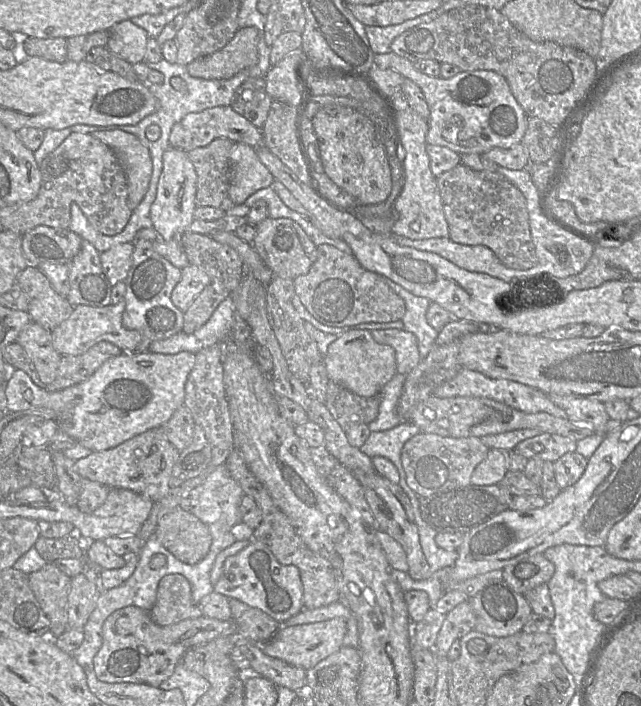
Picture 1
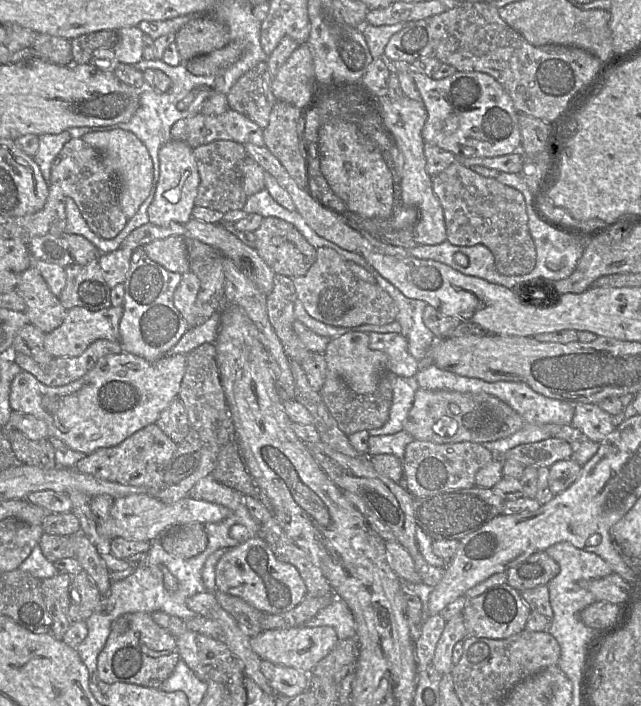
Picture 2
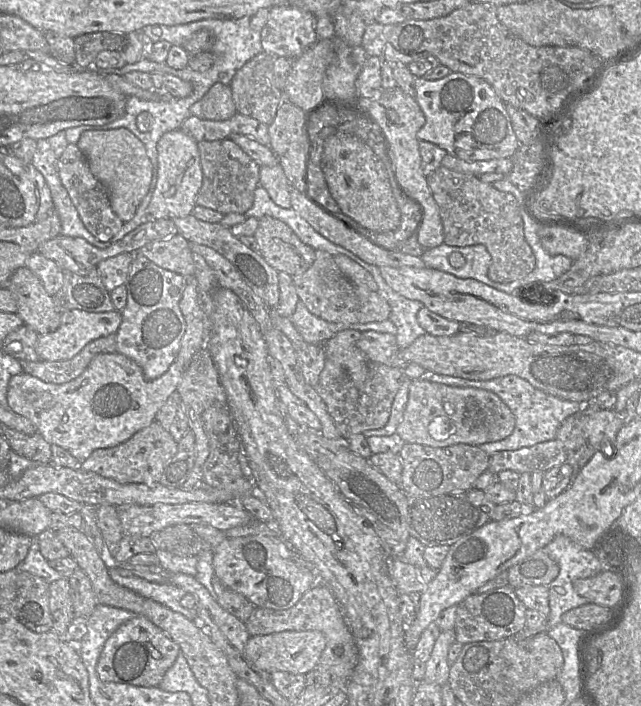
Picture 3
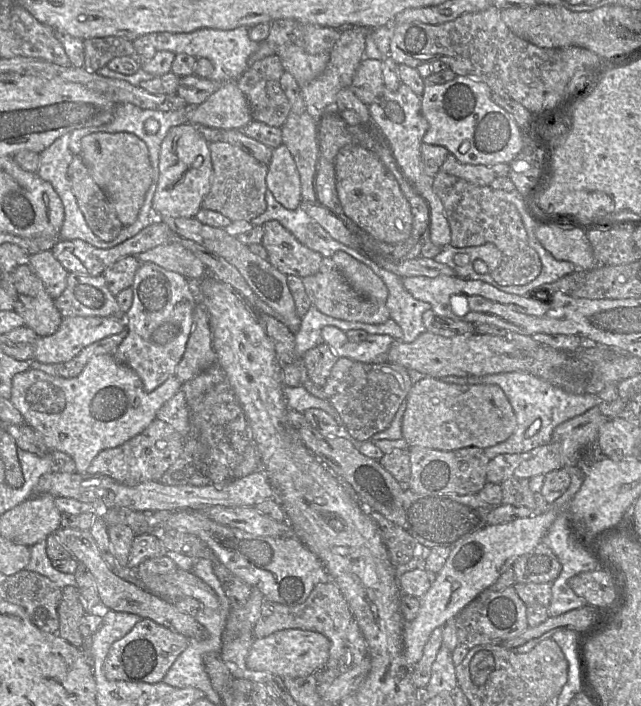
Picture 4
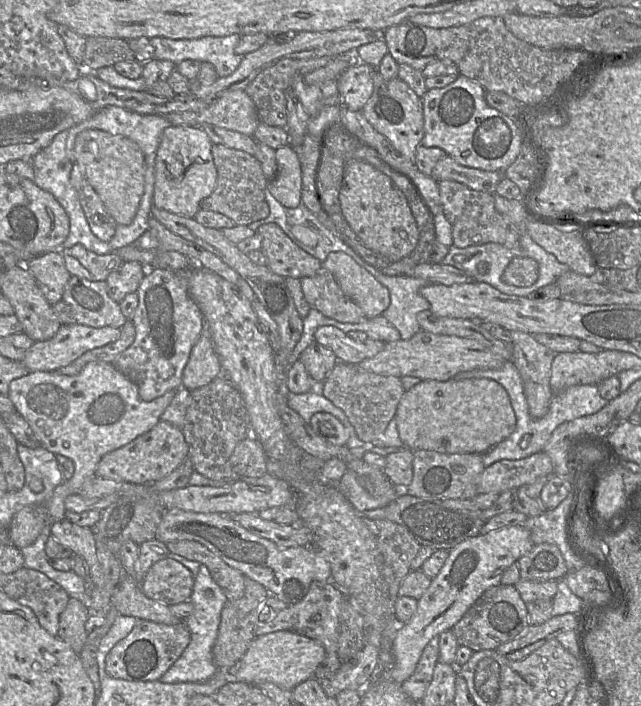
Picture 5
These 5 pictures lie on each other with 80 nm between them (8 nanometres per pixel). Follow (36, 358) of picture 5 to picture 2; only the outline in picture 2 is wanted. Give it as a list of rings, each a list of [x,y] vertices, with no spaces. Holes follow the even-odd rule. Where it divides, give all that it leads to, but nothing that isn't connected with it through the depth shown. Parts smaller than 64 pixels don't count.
[[[123,306],[92,311],[84,307],[73,307],[66,311],[63,322],[53,331],[46,333],[44,349],[53,357],[75,357],[81,355],[96,340],[106,339],[120,342],[120,321]]]

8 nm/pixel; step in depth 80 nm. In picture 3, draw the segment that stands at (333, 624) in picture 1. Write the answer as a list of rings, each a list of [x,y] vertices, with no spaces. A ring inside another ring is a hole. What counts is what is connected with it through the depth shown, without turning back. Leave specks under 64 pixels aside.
[[[284,631],[251,636],[246,645],[246,656],[256,667],[267,672],[283,671],[306,675],[318,667],[325,648],[326,637],[320,631]]]

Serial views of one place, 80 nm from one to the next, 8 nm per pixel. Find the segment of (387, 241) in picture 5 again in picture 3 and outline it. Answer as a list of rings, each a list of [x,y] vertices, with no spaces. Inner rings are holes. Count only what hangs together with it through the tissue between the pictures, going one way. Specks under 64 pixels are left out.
[[[337,132],[325,141],[322,170],[342,212],[364,227],[382,233],[399,228],[398,208],[387,170],[373,149],[356,136]]]

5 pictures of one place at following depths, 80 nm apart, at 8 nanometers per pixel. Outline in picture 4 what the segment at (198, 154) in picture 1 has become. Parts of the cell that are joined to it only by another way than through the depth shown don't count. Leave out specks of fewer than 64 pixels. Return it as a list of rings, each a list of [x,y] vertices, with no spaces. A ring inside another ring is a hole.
[[[223,141],[209,143],[213,177],[202,208],[217,211],[232,221],[251,221],[267,208],[265,193],[268,165],[258,161],[239,147]]]

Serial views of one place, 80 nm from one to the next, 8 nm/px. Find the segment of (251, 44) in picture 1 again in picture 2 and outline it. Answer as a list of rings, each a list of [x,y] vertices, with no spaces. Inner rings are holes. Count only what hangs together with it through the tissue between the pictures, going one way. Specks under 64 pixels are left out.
[[[230,41],[225,47],[190,59],[185,63],[189,72],[196,76],[215,75],[233,65],[246,52],[246,42]]]

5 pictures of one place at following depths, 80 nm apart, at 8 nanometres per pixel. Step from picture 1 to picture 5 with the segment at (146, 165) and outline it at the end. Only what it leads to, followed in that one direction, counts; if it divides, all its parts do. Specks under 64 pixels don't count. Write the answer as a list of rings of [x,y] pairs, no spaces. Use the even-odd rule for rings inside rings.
[[[86,130],[75,138],[74,159],[116,223],[131,224],[144,191],[145,160],[138,144],[122,135]]]

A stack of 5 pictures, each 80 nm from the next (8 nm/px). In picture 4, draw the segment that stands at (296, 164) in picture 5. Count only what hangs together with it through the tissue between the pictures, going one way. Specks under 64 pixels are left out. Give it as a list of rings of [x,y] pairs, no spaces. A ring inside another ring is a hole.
[[[286,145],[273,149],[266,177],[267,189],[286,209],[295,210],[302,202],[300,175]]]

